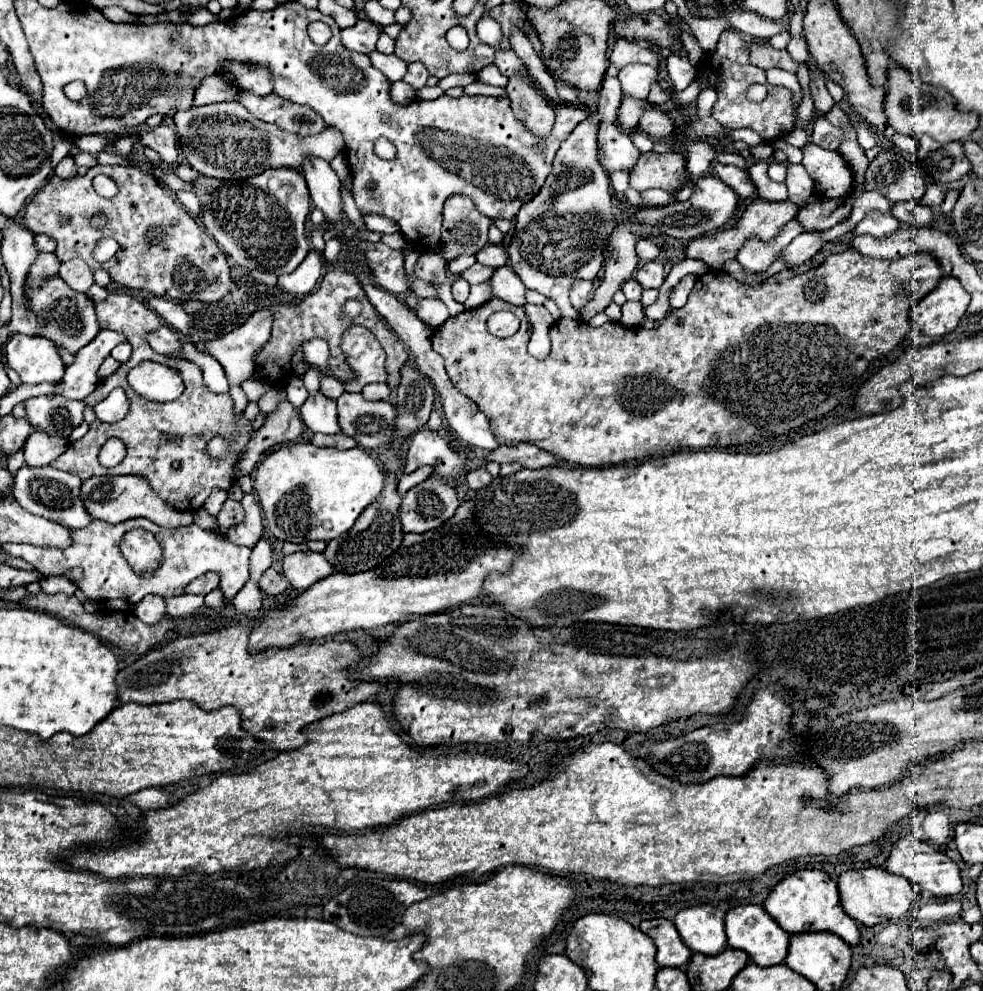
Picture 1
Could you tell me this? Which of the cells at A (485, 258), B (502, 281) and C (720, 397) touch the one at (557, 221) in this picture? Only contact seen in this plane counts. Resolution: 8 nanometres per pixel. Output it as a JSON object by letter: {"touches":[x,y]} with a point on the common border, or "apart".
{"A":{"touches":[508,256]},"B":{"touches":[517,275]},"C":{"touches":[570,317]}}

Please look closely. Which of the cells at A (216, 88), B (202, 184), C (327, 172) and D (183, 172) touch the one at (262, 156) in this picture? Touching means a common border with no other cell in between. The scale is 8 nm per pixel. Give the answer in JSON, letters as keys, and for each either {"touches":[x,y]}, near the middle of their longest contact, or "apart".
{"A":{"touches":[215,103]},"B":{"touches":[249,176]},"C":{"touches":[313,158]},"D":{"touches":[191,167]}}

